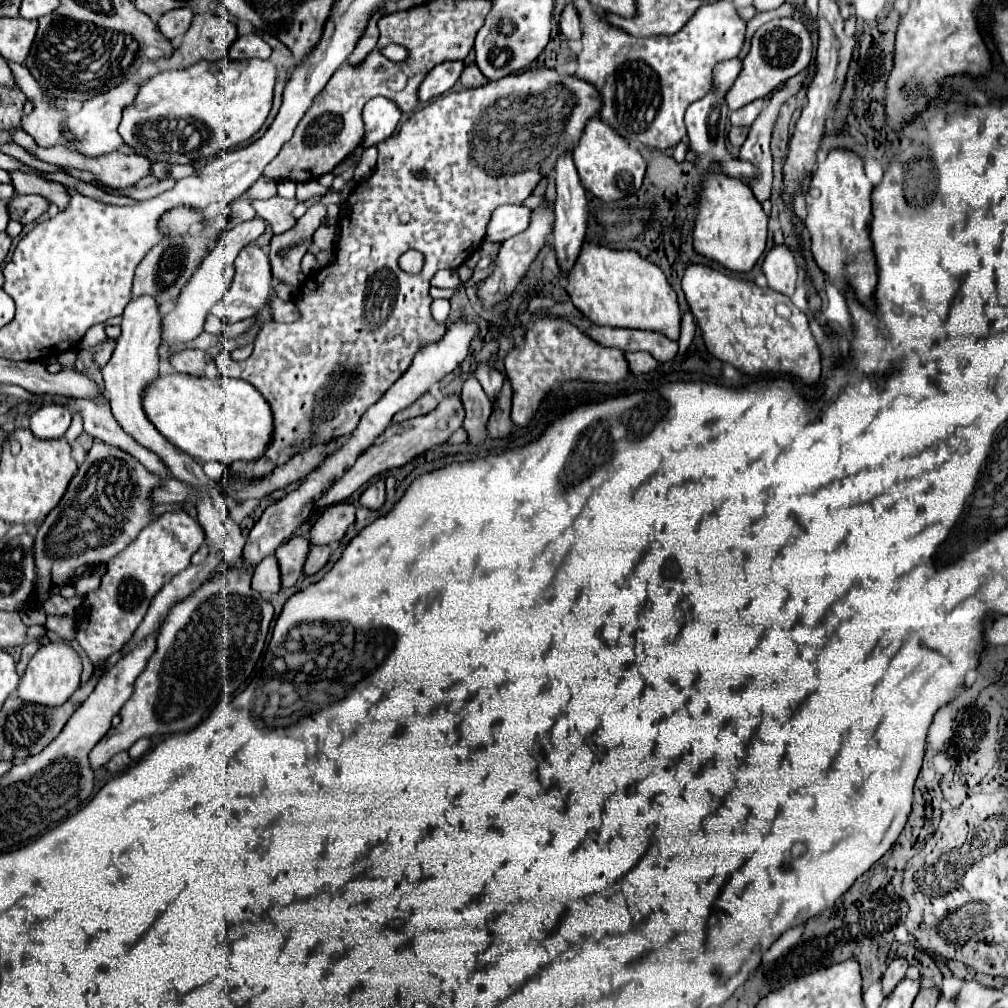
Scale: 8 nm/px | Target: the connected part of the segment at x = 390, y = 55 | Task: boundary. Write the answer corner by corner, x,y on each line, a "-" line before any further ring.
389,45
389,47
383,47
383,49
381,49
381,53
383,53
387,59
391,59
391,61
403,61
403,59
407,57
405,49
401,49
399,45

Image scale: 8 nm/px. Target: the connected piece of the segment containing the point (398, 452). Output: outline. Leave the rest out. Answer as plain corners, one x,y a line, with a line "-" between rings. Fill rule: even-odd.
457,393
445,397
435,411
423,415
423,417
417,417
417,419
409,419
409,421
403,421
403,423
397,423
397,425
391,425
381,437
377,437
377,445
373,445
373,449
369,449
369,453
363,453
355,465
351,469
345,471
343,477
339,477
331,489
325,491
325,495
317,501
315,509
323,509
323,507
329,507
329,505
335,505
335,503
341,503
345,499
351,497
353,491
357,491
359,487
363,487
367,481
391,471
391,469
397,469
405,463
409,463
413,457
421,455
423,451
435,447
435,445
441,445
445,443
461,425
463,425
463,419
465,419
465,409
463,409
463,403
461,403
461,397

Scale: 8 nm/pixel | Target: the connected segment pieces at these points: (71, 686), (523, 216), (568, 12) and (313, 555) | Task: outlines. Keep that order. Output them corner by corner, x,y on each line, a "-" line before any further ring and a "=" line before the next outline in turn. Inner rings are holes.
49,641
37,649
37,653
31,657
25,675
21,677
21,683
17,687
17,695
23,701
39,703
39,705
63,705
67,697
75,693
81,679
81,655
67,643
67,641
=
503,205
493,211
487,223
485,239
489,243
503,243
505,239
525,231
529,225
529,217
531,217
531,209
523,205
=
567,3
567,5
563,7
559,27
561,27
561,31
563,31
563,35
565,35
567,39
581,39
581,33
583,33
583,31
581,31
581,19
579,19
577,9
575,9
571,3
=
311,547
307,561
305,561
303,575
315,575
317,571
321,571
325,567
325,563
329,561
329,555
331,555
329,547

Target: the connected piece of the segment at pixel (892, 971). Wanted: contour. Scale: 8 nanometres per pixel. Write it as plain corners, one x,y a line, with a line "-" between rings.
893,959
887,967
887,971
883,973
883,995
889,995
893,991
893,987
905,977
909,963
905,959

